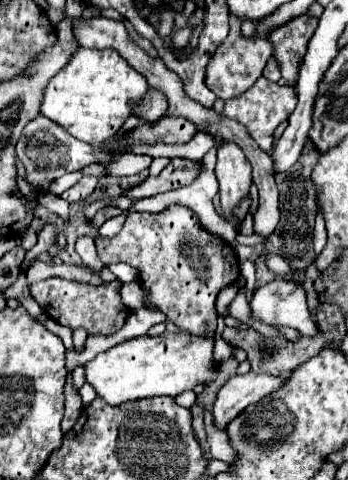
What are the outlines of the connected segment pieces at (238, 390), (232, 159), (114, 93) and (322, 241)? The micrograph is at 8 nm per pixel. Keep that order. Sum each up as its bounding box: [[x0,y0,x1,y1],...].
[[213,375,287,429],[215,141,251,225],[41,47,149,145],[313,210,327,256]]

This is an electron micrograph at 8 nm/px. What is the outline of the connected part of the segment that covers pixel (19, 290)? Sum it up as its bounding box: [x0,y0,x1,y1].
[5,273,43,317]

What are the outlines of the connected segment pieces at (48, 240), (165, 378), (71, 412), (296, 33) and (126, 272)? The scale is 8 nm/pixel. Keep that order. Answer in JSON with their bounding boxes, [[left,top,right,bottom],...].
[[23,225,57,263],[85,331,215,407],[61,377,83,433],[267,15,317,85],[109,263,137,283]]

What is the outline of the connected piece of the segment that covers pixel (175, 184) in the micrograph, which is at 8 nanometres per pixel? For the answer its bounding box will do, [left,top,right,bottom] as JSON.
[121,157,201,201]

